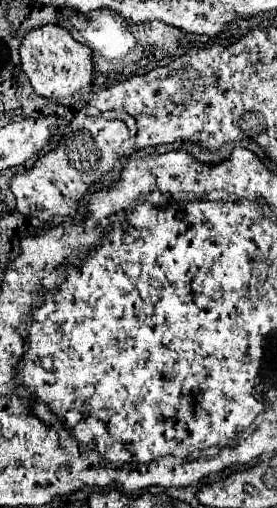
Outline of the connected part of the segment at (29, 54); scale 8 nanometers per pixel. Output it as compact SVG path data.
M44 25L44 27L32 29L22 39L20 57L22 57L22 69L28 75L34 93L54 101L70 97L94 81L92 49L74 41L72 35L58 25Z

